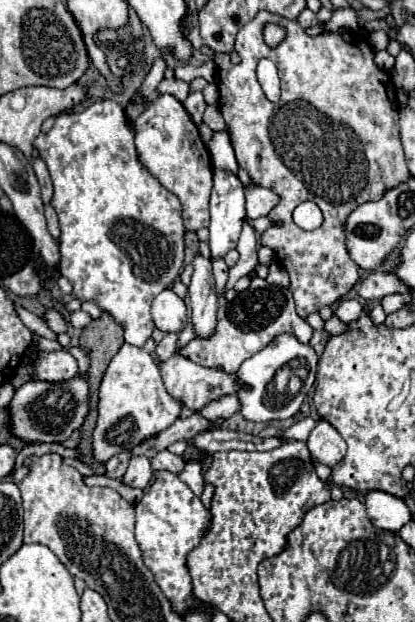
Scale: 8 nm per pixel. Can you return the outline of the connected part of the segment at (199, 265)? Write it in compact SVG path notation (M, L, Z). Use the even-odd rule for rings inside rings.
M197 254L193 266L195 272L189 284L191 324L197 338L209 338L215 334L215 326L217 326L217 294L211 272L211 260Z

